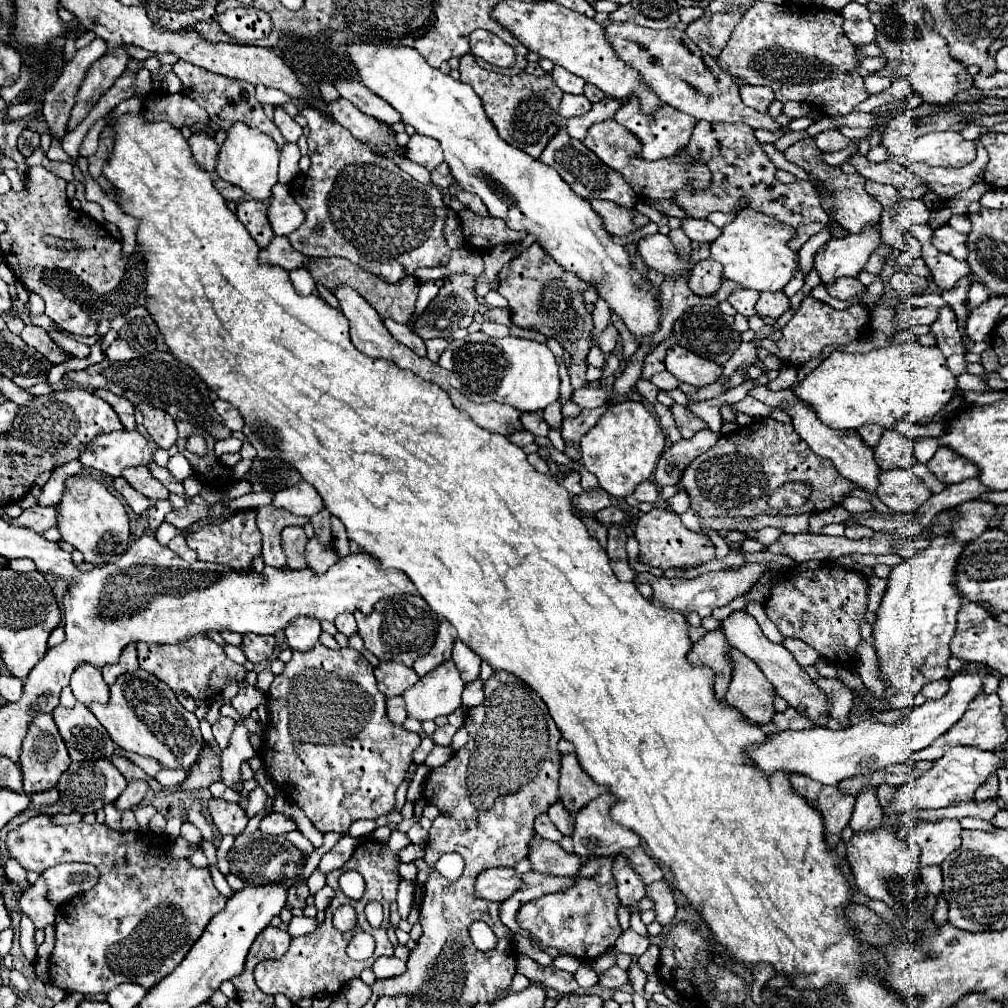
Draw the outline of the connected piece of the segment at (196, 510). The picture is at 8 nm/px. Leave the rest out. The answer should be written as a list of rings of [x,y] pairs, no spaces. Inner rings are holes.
[[[189,502],[181,510],[169,512],[165,516],[165,522],[171,524],[171,526],[175,526],[175,528],[187,528],[187,526],[191,526],[193,522],[197,522],[197,520],[201,520],[205,516],[207,516],[207,508],[205,506],[197,506],[197,504]]]

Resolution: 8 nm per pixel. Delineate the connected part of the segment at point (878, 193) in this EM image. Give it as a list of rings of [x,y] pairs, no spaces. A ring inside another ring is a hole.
[[[871,180],[865,182],[865,192],[869,192],[873,198],[877,198],[877,202],[881,202],[881,206],[887,206],[887,208],[897,204],[899,198],[901,198],[901,194],[893,186],[877,184],[877,182],[871,182]]]

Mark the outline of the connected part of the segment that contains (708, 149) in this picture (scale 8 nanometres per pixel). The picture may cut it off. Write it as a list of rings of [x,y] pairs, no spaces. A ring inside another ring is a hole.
[[[699,120],[693,136],[687,144],[687,150],[693,158],[705,162],[713,172],[713,182],[705,190],[681,190],[673,198],[677,206],[681,206],[687,216],[691,218],[707,218],[711,212],[731,212],[739,210],[737,200],[747,198],[749,208],[771,214],[777,220],[789,224],[795,228],[795,242],[789,242],[789,248],[795,248],[795,252],[801,250],[801,246],[819,230],[823,230],[829,224],[829,216],[823,212],[819,196],[811,182],[793,182],[793,184],[781,184],[775,178],[777,168],[767,158],[767,154],[761,150],[753,128],[749,128],[743,122],[705,122]]]

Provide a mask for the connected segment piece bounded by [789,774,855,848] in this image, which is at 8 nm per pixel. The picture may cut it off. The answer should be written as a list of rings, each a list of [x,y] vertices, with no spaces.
[[[797,774],[789,776],[789,784],[793,792],[809,800],[809,804],[813,804],[817,812],[821,812],[825,820],[825,840],[829,848],[835,848],[841,838],[841,830],[849,824],[855,798],[841,794],[837,786],[823,786],[811,778]]]

